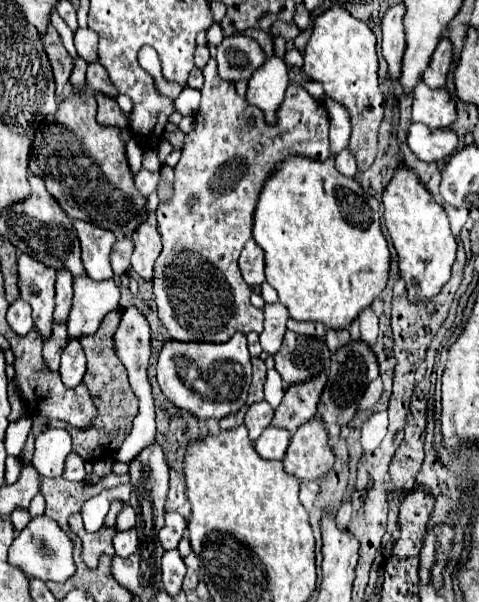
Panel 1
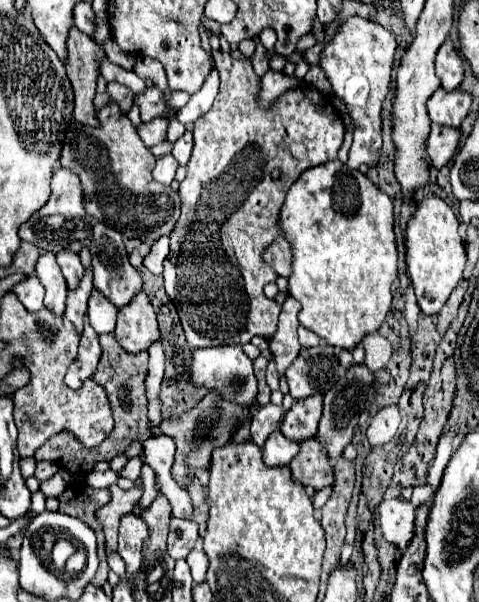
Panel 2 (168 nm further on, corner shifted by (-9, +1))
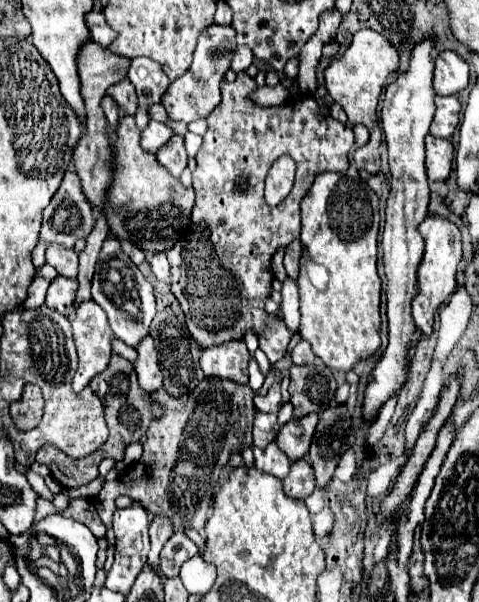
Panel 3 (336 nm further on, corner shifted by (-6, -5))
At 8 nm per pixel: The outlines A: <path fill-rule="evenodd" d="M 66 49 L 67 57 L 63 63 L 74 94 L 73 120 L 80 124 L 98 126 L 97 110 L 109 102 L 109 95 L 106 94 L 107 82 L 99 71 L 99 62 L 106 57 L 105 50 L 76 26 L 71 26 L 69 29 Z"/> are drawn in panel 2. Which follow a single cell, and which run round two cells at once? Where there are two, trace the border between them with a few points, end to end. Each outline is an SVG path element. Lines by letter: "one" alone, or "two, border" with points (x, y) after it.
A: two, border (99, 74), (95, 80), (95, 91), (92, 99), (93, 107), (96, 110)

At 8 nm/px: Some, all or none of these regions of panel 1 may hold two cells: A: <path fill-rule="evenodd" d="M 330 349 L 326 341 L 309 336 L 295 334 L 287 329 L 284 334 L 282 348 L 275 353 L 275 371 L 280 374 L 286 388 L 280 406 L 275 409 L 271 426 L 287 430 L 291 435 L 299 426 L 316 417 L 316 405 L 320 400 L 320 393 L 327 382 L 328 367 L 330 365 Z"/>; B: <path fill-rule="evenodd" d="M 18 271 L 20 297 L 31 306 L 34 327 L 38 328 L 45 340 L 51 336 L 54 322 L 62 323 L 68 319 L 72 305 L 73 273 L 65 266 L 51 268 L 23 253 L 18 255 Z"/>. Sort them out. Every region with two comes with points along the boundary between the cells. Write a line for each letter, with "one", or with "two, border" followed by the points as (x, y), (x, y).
A: two, border (326, 374), (319, 374), (304, 382), (295, 383), (286, 389)
B: two, border (56, 269), (54, 281), (54, 321)

